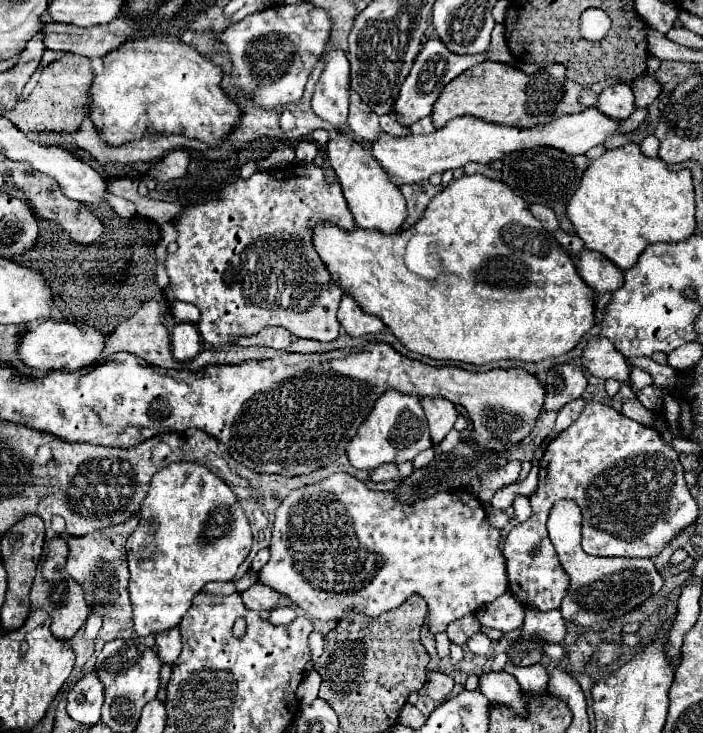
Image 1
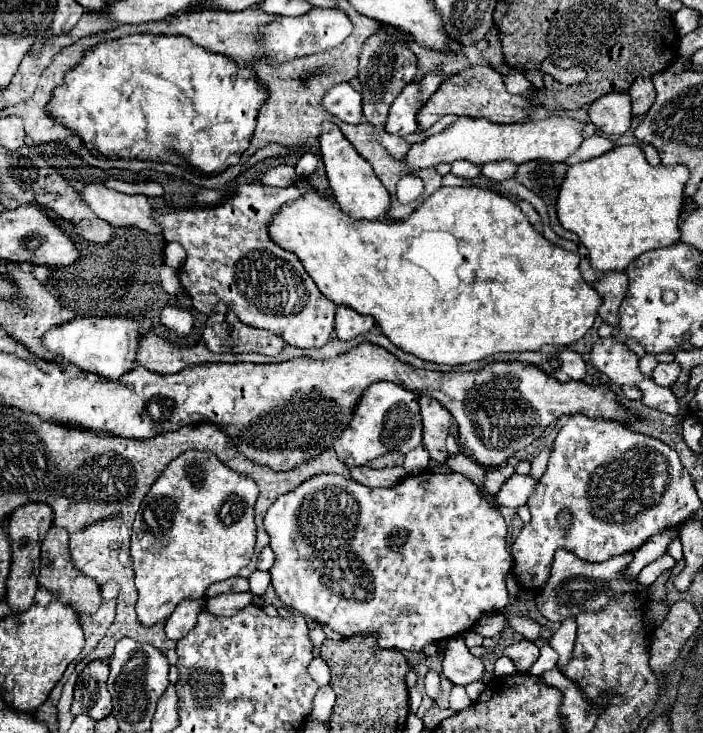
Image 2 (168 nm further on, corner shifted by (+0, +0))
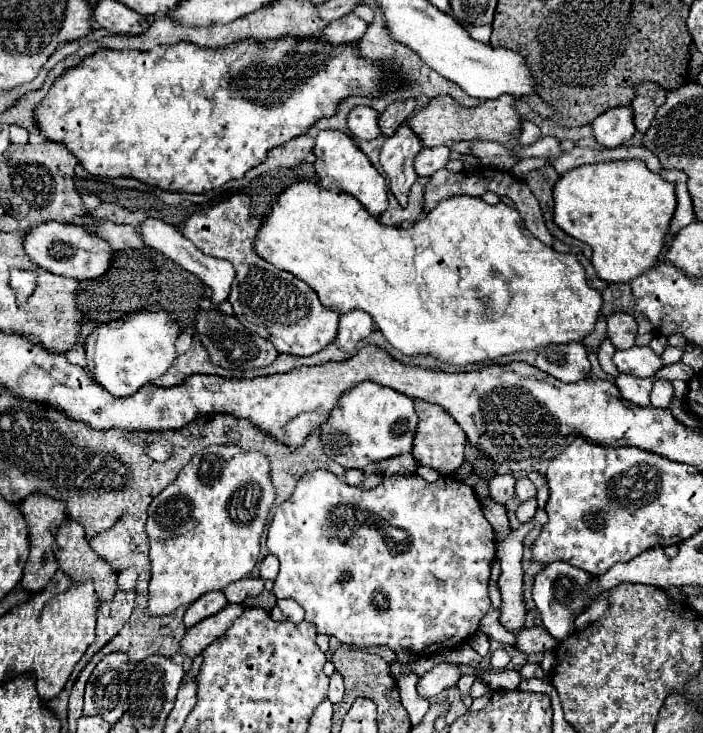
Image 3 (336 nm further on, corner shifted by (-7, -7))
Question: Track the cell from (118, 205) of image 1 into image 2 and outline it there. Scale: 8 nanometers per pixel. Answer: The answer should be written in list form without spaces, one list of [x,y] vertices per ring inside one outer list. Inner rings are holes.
[[[302,179],[298,185],[290,187],[268,187],[262,183],[244,183],[236,185],[234,193],[220,205],[208,209],[192,209],[192,211],[174,211],[174,213],[158,213],[152,211],[154,219],[162,227],[162,235],[166,241],[176,241],[186,249],[186,261],[178,269],[180,289],[194,301],[194,309],[206,315],[214,313],[216,303],[228,305],[236,317],[250,327],[266,329],[280,335],[288,345],[294,347],[322,347],[330,341],[334,333],[334,313],[336,303],[320,293],[314,279],[302,267],[302,261],[292,253],[282,249],[270,239],[268,225],[282,205],[296,201],[306,193],[320,193],[310,185],[310,181]]]

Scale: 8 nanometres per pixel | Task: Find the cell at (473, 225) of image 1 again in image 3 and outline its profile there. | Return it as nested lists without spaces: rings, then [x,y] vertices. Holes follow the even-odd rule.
[[[301,180],[301,182],[293,182],[291,186],[287,186],[279,194],[277,202],[273,202],[271,210],[265,214],[265,218],[257,230],[253,248],[255,248],[257,256],[267,260],[269,264],[273,264],[285,272],[291,272],[293,276],[303,280],[307,286],[311,286],[317,292],[319,302],[325,308],[335,310],[339,314],[345,314],[353,308],[365,310],[373,318],[373,322],[377,322],[377,328],[383,332],[387,342],[393,348],[401,350],[403,354],[433,354],[433,356],[439,356],[441,360],[455,364],[455,366],[485,362],[485,360],[493,360],[503,354],[521,352],[521,350],[537,350],[543,344],[581,342],[595,328],[595,320],[597,320],[599,308],[601,308],[601,294],[587,286],[585,270],[579,264],[575,254],[561,254],[561,252],[555,252],[551,246],[545,246],[543,242],[539,242],[521,224],[521,216],[513,206],[503,204],[503,202],[491,206],[491,204],[483,202],[481,198],[473,198],[473,196],[455,196],[455,198],[443,200],[433,212],[429,212],[423,220],[415,222],[413,226],[393,228],[393,226],[383,226],[377,218],[373,218],[359,204],[359,200],[355,200],[347,192],[343,192],[339,188],[327,190],[327,188],[321,188],[317,182]]]

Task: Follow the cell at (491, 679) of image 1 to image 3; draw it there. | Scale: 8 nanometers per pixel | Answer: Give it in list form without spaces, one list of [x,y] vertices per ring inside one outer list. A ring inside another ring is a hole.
[[[437,664],[419,678],[417,692],[425,698],[433,698],[439,692],[455,686],[459,676],[461,676],[461,672],[455,664]]]

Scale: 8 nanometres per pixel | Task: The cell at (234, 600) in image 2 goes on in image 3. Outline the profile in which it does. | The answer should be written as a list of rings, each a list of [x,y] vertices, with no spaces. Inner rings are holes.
[[[229,604],[229,608],[223,608],[223,612],[217,612],[217,616],[209,616],[209,620],[201,620],[201,624],[187,628],[185,636],[181,638],[181,654],[197,658],[215,638],[223,636],[223,632],[229,628],[229,624],[233,624],[237,616],[241,616],[241,612],[241,604]]]

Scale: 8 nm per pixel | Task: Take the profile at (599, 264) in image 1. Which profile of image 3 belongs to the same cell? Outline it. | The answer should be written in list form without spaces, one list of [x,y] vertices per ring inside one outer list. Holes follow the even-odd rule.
[[[615,312],[613,316],[607,318],[607,338],[615,346],[615,350],[627,350],[635,344],[635,334],[637,334],[637,322],[633,316]]]

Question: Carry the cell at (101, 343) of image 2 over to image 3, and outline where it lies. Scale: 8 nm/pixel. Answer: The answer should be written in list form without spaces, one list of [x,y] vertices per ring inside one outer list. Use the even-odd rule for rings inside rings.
[[[151,306],[127,318],[95,328],[85,342],[87,366],[97,384],[103,386],[109,394],[115,398],[131,396],[141,386],[151,384],[169,370],[173,360],[179,356],[175,350],[175,340],[179,334],[179,322],[171,318],[167,310]]]

